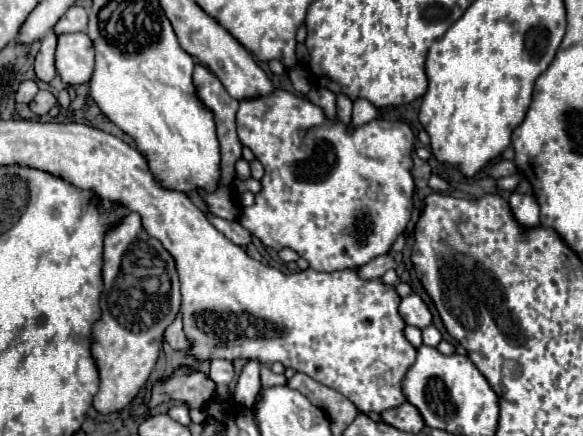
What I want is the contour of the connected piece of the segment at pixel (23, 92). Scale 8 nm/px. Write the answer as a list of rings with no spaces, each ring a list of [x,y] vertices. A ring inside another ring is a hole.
[[[32,80],[22,82],[20,88],[18,88],[18,92],[16,92],[16,102],[18,102],[18,104],[30,104],[32,98],[36,96],[36,92],[38,92],[36,82],[32,82]]]

